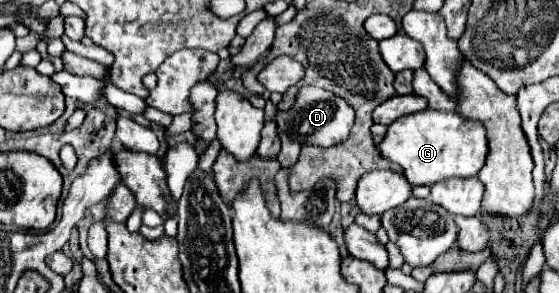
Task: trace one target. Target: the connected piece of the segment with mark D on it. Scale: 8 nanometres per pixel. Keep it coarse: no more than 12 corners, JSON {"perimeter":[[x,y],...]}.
{"perimeter":[[299,87],[281,133],[333,147],[349,137],[355,109],[319,87]]}

